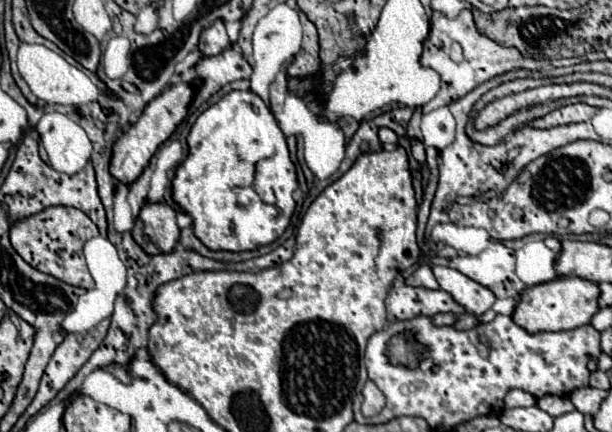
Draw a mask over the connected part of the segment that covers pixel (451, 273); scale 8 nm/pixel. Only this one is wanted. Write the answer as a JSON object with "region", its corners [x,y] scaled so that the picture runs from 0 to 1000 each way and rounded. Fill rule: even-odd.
{"region":[[[708,618],[708,632],[721,660],[724,674],[734,674],[747,701],[753,701],[766,725],[789,729],[802,706],[812,697],[802,669],[789,664],[786,655],[766,646],[763,637],[750,632],[737,618]]]}

